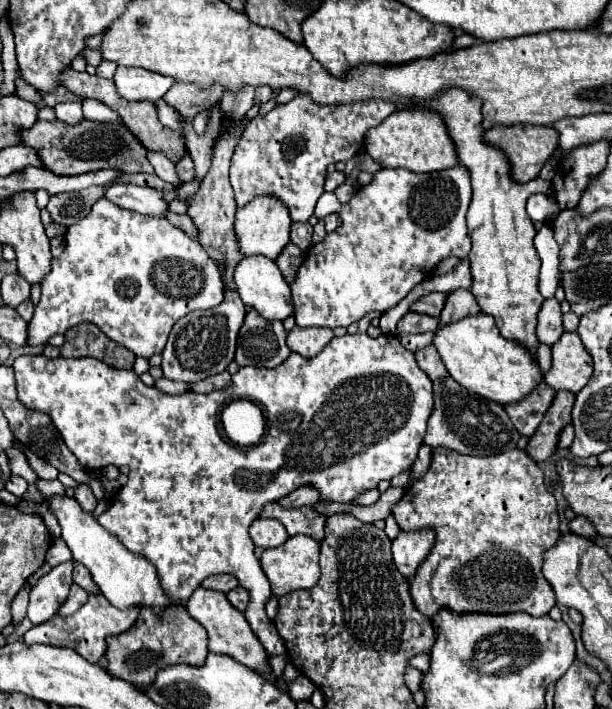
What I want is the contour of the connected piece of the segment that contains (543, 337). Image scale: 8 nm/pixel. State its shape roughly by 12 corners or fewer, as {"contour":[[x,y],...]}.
{"contour":[[555,298],[539,312],[539,342],[553,346],[563,334],[561,306]]}

